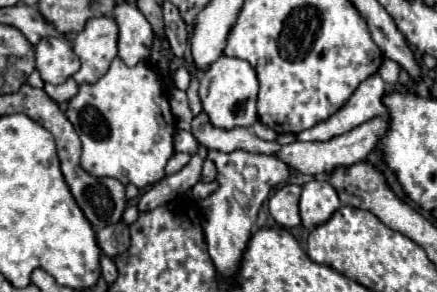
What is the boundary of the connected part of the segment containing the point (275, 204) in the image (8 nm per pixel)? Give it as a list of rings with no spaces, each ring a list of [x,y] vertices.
[[[285,184],[273,194],[273,198],[269,200],[269,212],[275,218],[275,222],[279,222],[285,228],[293,228],[301,224],[299,194],[301,188],[297,184]]]

